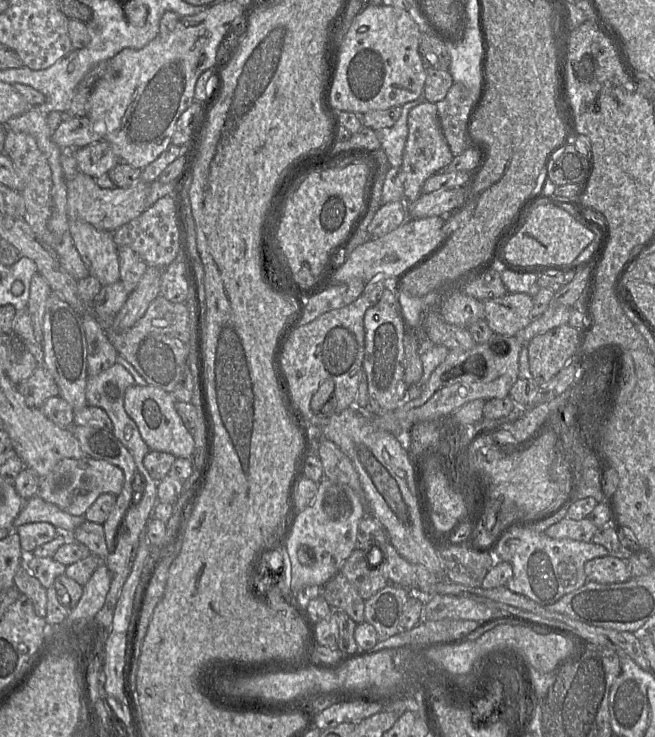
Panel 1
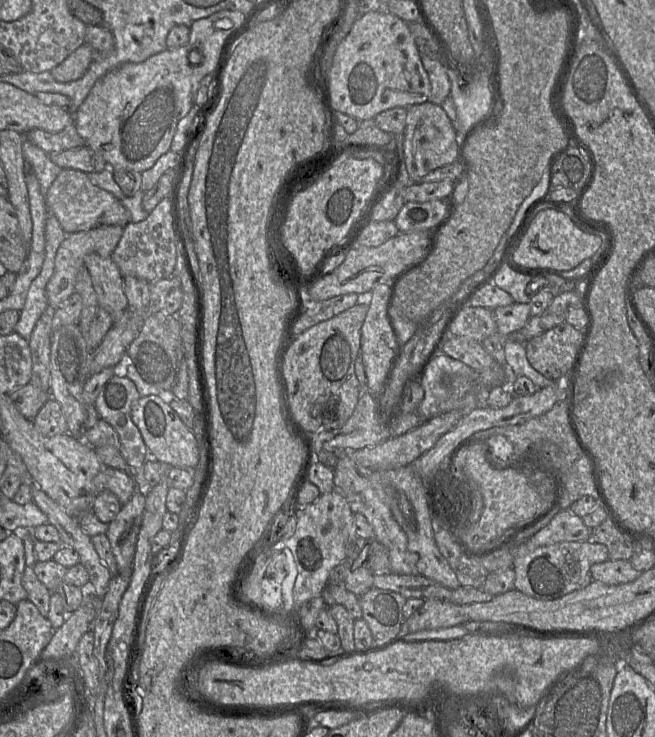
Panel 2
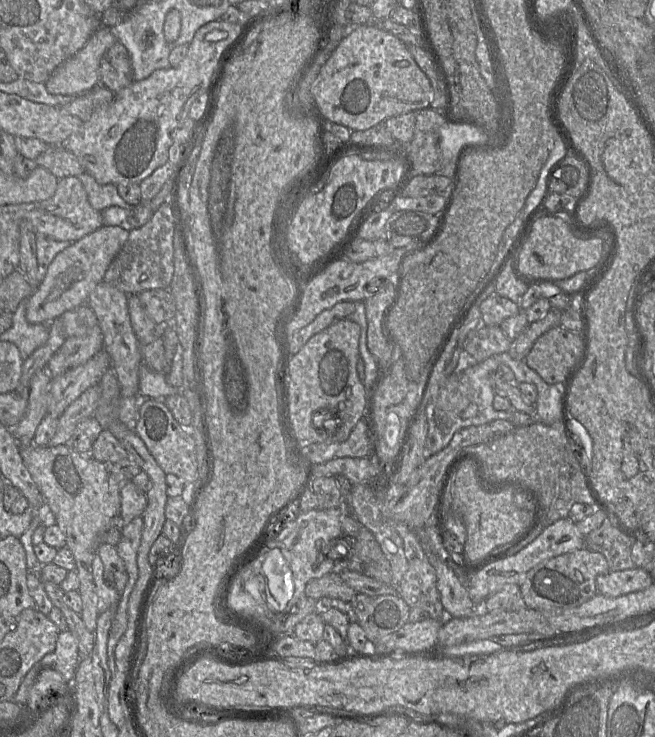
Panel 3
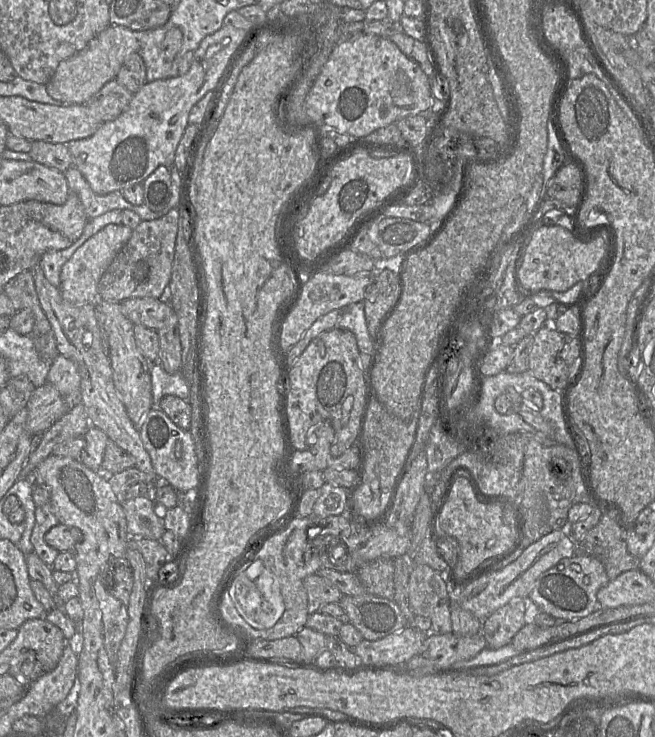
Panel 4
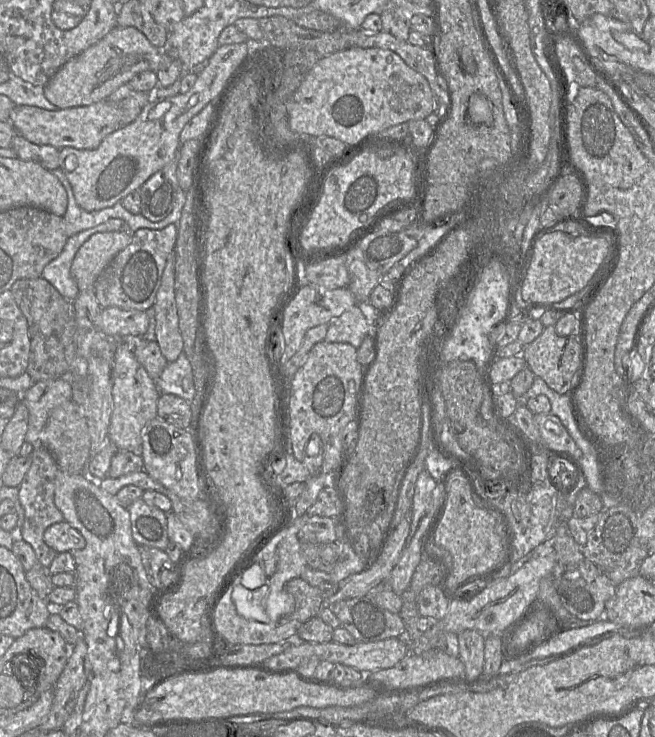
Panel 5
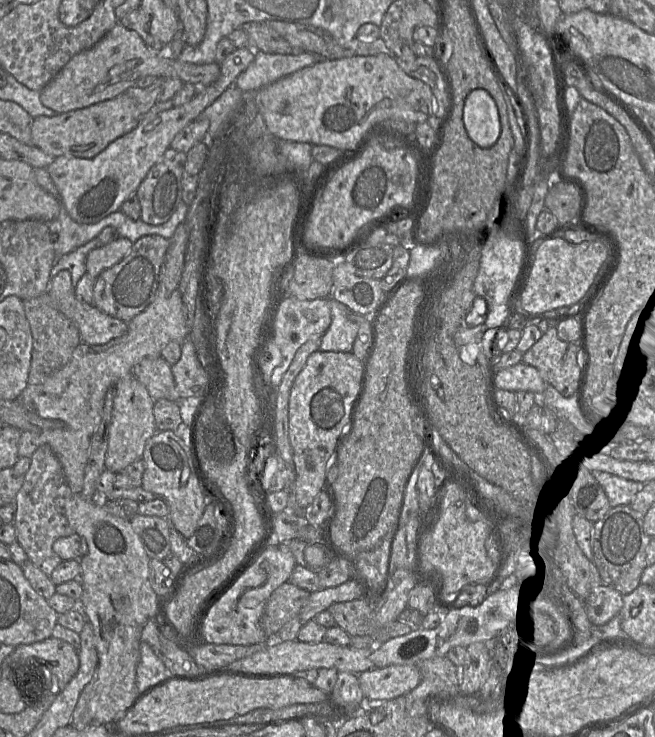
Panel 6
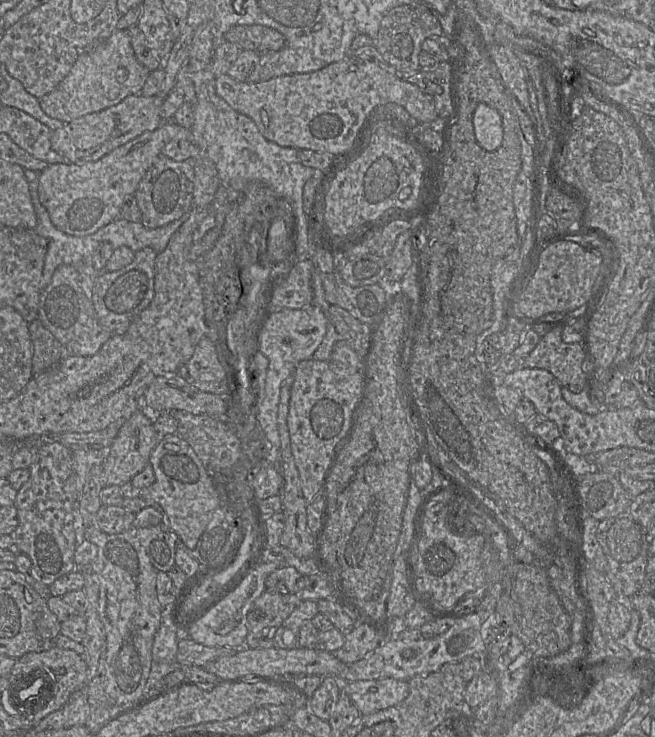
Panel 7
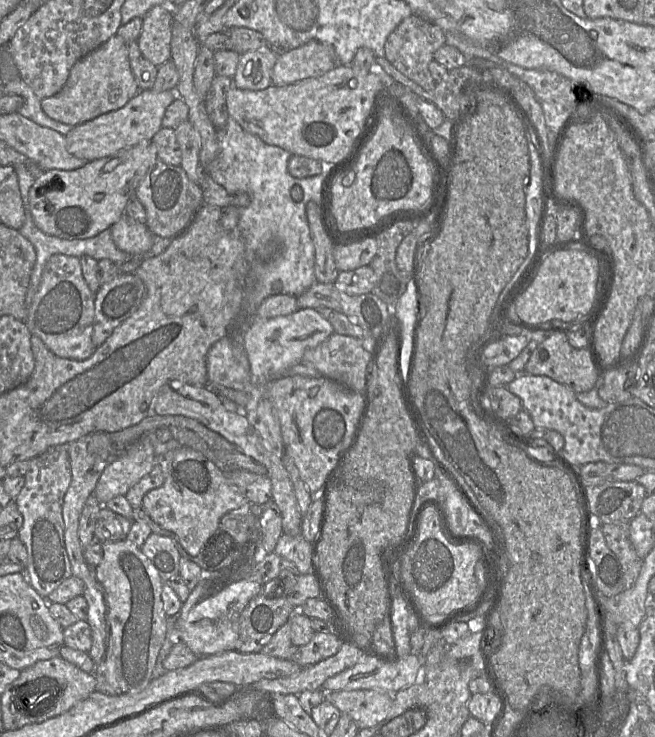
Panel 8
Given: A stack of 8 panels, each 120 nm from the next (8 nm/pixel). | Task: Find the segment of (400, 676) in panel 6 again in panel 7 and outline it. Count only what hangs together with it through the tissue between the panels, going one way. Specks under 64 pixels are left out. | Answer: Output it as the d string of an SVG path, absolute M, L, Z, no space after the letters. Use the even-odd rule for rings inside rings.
M394 678L342 682L360 715L395 706L409 695L408 681Z

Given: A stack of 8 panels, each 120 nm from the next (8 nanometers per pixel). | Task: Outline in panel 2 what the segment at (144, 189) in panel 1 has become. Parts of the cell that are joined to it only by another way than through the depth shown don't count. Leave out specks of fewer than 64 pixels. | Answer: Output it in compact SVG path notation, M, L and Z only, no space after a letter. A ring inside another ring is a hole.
M63 169L60 172L45 195L45 203L67 235L100 226L124 227L130 222L130 212L119 199L94 185L86 173L75 169Z

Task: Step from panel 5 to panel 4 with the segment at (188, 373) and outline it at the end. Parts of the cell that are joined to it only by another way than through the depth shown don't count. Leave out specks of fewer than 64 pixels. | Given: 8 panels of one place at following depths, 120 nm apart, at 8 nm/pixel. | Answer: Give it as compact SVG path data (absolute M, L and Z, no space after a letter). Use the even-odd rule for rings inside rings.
M159 362L151 364L151 384L154 404L166 395L174 395L183 400L189 399L189 386L180 371L169 374Z

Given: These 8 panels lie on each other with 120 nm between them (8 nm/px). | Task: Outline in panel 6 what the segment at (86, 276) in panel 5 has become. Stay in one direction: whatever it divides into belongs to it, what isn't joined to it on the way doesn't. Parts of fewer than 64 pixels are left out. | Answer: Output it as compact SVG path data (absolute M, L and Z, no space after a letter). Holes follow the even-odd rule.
M123 237L89 252L86 258L86 272L96 279L104 270L124 259L131 251L133 243Z

